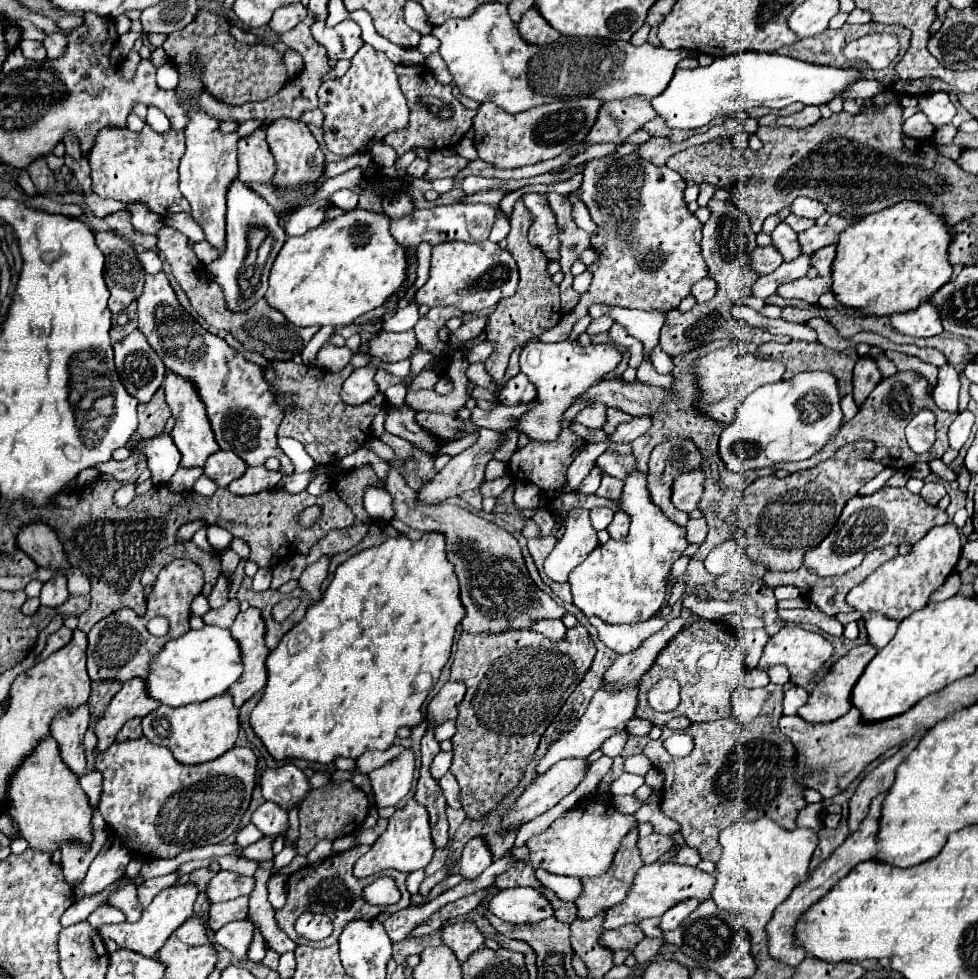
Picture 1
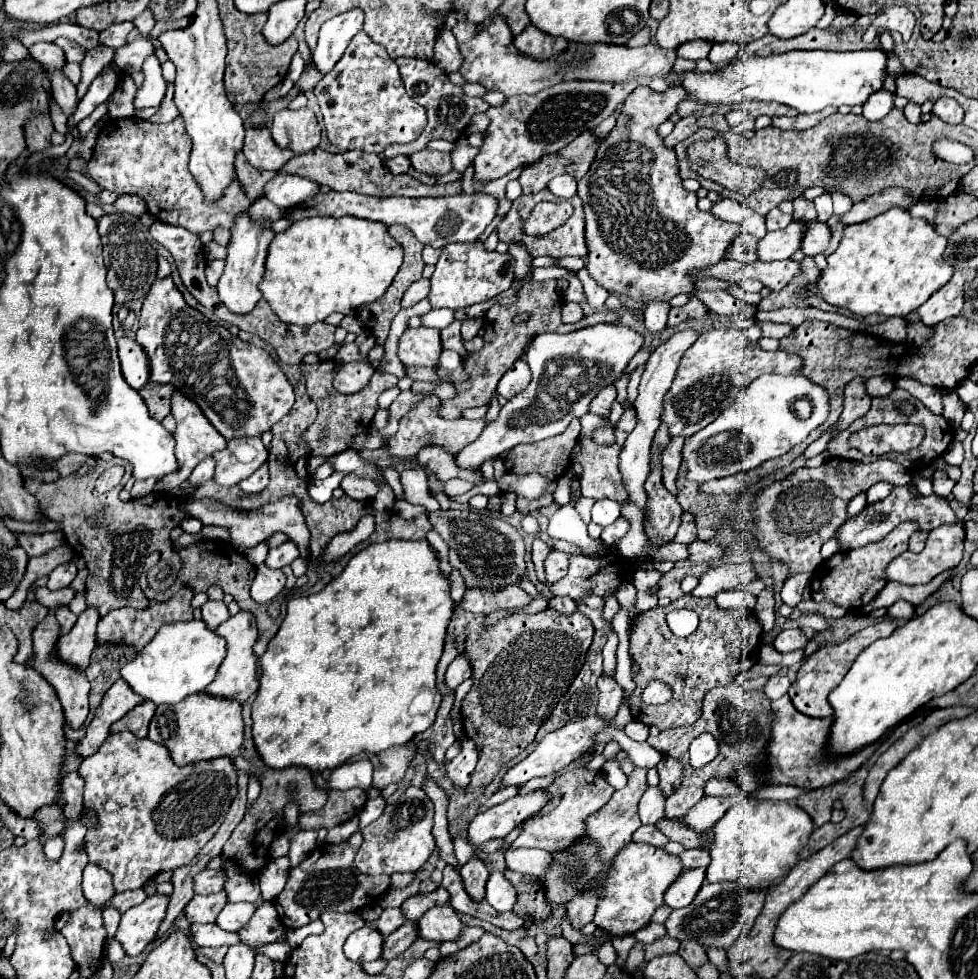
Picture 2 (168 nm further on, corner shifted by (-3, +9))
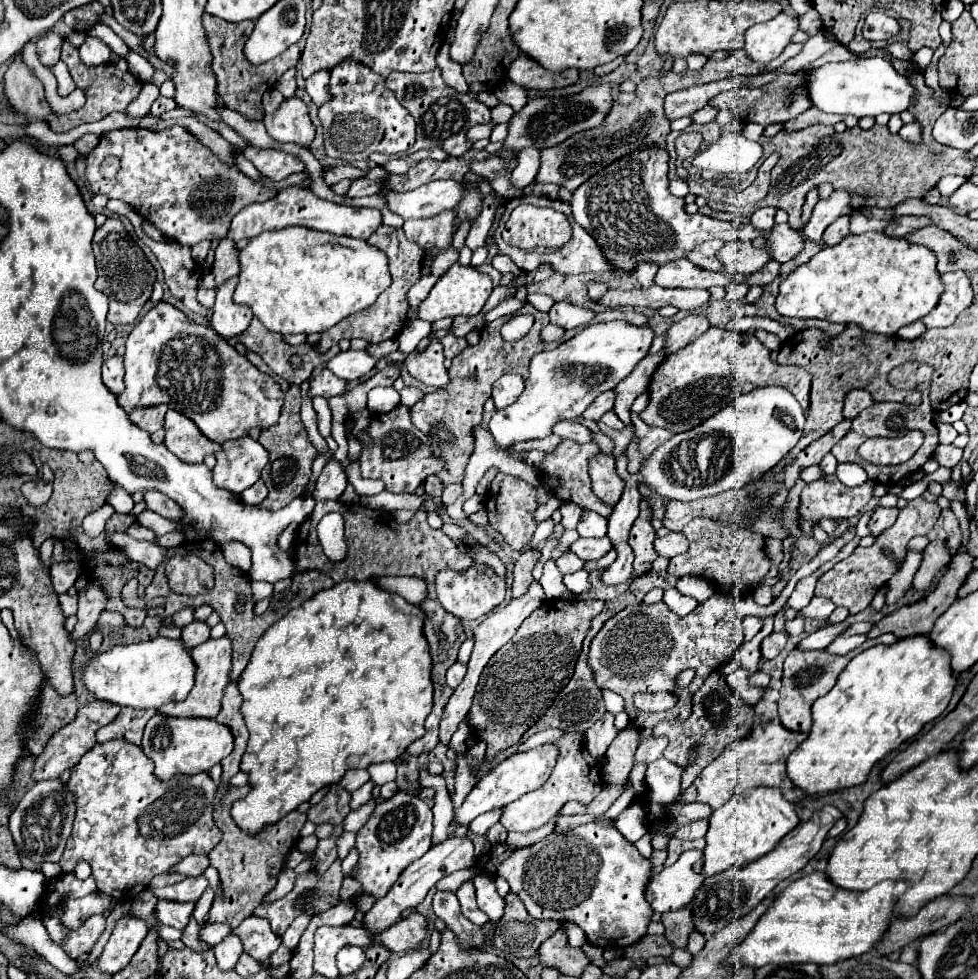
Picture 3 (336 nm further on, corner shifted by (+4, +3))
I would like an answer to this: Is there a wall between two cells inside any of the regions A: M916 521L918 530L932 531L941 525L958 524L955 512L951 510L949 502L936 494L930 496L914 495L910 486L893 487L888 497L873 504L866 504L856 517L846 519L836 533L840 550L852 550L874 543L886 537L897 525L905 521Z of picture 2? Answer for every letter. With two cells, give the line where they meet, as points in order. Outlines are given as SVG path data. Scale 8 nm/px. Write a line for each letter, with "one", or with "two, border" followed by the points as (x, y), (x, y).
A: one

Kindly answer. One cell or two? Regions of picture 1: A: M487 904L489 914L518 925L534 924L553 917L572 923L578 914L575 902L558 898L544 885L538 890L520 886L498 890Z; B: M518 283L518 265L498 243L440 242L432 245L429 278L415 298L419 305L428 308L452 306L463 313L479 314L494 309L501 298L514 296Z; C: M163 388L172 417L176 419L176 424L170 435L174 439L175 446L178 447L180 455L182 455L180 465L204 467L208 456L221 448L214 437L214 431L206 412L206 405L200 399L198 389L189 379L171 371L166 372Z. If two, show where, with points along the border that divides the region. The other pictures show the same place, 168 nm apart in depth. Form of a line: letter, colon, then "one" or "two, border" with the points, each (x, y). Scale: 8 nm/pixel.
A: two, border (541, 889), (541, 893), (553, 907), (555, 916)
B: one
C: one

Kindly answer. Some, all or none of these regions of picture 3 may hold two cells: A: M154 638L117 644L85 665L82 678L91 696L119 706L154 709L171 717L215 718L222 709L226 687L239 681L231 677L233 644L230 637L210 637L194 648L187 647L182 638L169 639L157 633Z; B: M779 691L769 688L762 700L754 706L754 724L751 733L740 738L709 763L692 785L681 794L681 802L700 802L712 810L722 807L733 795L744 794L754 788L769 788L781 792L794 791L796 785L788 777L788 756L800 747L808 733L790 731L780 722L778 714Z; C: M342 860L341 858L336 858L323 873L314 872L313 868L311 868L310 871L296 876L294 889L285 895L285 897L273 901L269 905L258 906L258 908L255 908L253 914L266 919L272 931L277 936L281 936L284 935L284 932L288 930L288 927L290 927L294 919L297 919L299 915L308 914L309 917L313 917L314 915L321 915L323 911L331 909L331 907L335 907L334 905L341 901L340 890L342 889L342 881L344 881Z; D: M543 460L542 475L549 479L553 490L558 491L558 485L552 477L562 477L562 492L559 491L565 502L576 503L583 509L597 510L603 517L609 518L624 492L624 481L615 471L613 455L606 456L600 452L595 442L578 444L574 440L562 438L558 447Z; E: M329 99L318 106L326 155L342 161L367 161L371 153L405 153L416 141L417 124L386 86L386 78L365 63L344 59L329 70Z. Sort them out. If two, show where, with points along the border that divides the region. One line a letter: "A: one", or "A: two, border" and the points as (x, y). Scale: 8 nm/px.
A: two, border (191, 648), (190, 653), (196, 668), (193, 686), (181, 700), (167, 702), (156, 709)
B: one
C: one
D: two, border (599, 451), (589, 462), (588, 474), (593, 490), (612, 508)
E: one

